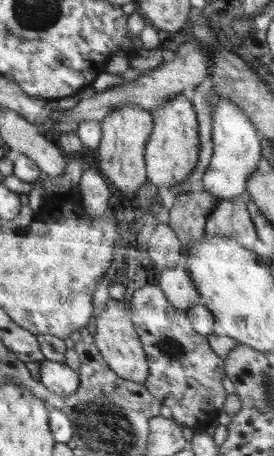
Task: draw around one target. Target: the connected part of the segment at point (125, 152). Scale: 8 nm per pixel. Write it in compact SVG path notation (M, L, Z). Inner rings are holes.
M129 102L115 108L100 122L102 137L99 147L95 150L95 156L99 159L100 170L118 188L122 196L133 198L138 189L147 182L145 148L152 133L153 117L148 110Z

